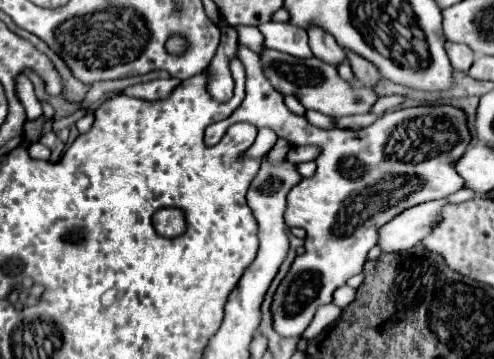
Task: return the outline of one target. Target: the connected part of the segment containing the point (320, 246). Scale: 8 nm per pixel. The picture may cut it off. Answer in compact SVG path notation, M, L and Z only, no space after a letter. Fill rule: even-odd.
M240 46L238 60L246 68L246 98L230 118L206 128L204 142L214 146L226 128L236 122L250 122L256 128L274 128L278 136L294 146L322 148L316 160L316 174L304 178L287 196L286 225L306 230L306 252L304 256L296 256L272 304L274 330L280 336L298 338L312 322L316 308L330 304L334 290L344 286L350 276L362 272L368 262L368 252L378 244L378 230L386 222L416 204L446 198L464 188L464 180L456 172L456 162L472 142L468 116L458 106L430 104L386 112L364 130L322 130L286 108L282 94L276 92L264 76L258 54ZM412 176L422 180L422 190L412 190L410 184L406 184Z

